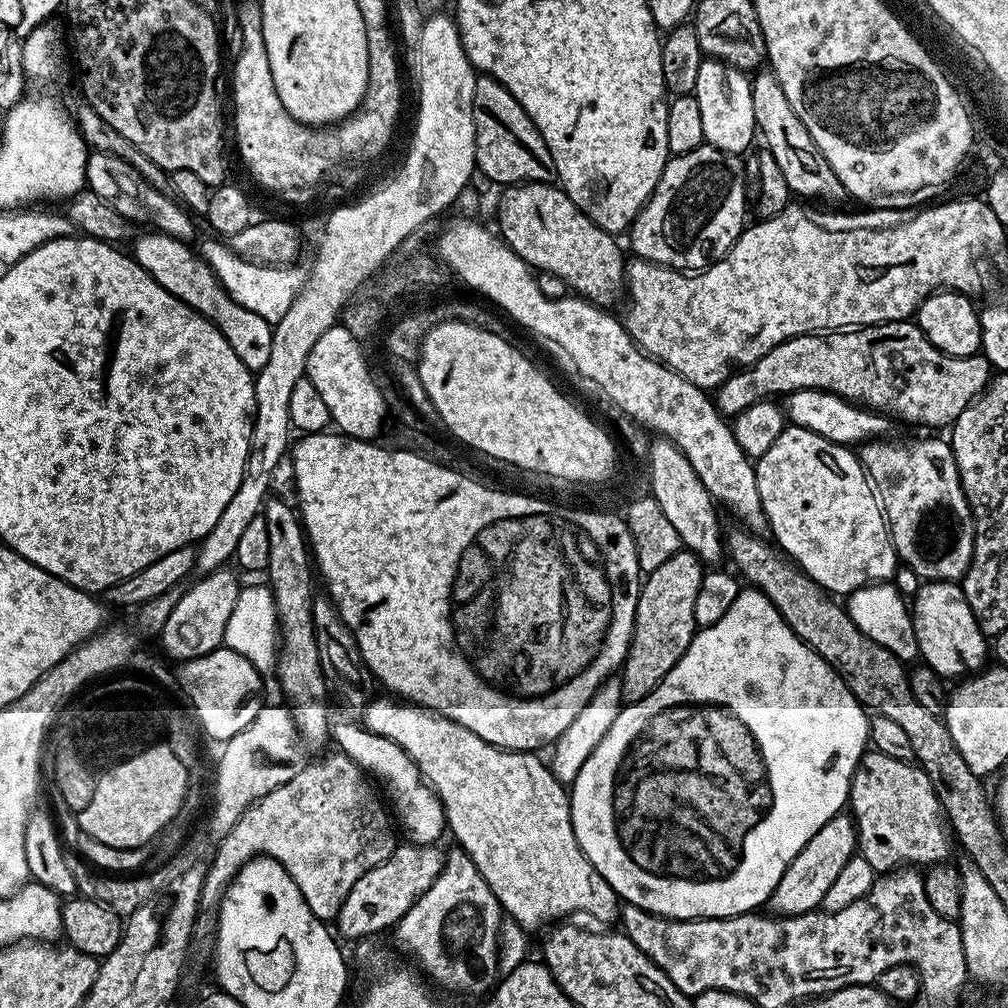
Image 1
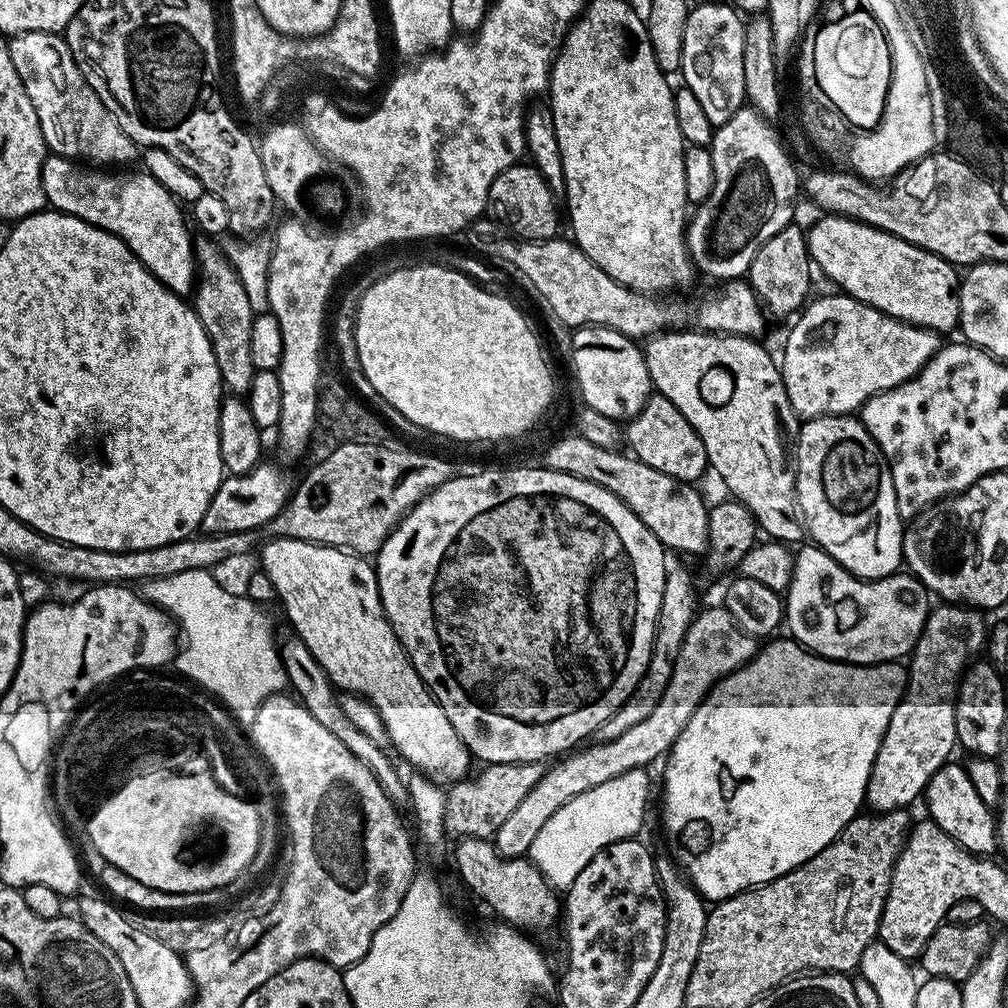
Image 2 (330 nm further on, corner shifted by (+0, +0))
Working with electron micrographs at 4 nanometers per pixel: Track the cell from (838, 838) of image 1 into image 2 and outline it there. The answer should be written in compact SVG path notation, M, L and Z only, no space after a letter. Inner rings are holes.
M940 602L935 605L928 614L925 620L924 629L921 630L921 636L917 640L917 644L913 646L910 653L910 659L906 664L906 671L908 674L908 683L904 685L904 699L898 702L898 706L894 710L894 714L890 714L890 726L886 726L886 734L882 738L882 746L878 746L878 754L874 758L874 766L870 770L870 778L868 779L868 785L866 786L866 794L864 799L867 807L873 813L878 812L893 812L899 808L907 809L908 804L912 804L915 800L919 801L924 794L924 787L930 782L930 778L934 778L934 774L943 766L943 764L949 763L953 759L952 751L957 751L958 741L956 738L956 690L960 686L961 679L965 672L970 667L970 661L976 656L985 651L986 648L986 623L979 611L975 608L967 607L963 604L954 604L951 602Z

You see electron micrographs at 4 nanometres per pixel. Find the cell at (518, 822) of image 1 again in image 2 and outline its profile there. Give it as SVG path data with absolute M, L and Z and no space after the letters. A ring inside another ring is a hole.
M294 538L269 540L259 549L259 556L259 567L268 575L270 582L274 582L276 600L284 607L289 622L296 627L295 635L307 646L310 654L314 654L318 666L322 666L333 685L345 693L363 696L371 702L386 726L389 745L393 749L396 747L401 758L413 764L417 773L440 786L465 779L469 775L468 767L474 764L473 757L400 645L380 601L373 561L343 548L328 548L325 544L311 544Z

